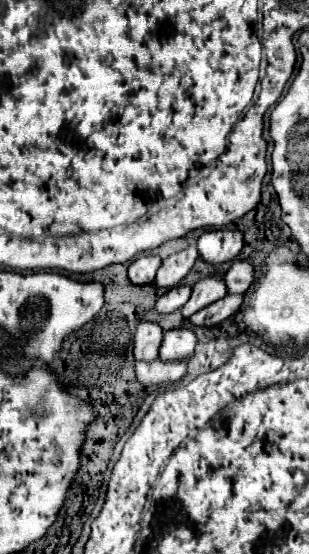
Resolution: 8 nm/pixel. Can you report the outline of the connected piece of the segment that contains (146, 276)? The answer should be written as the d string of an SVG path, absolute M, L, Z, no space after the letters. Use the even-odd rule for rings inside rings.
M142 256L130 264L128 278L132 280L132 284L150 284L154 280L160 264L162 264L160 256Z

